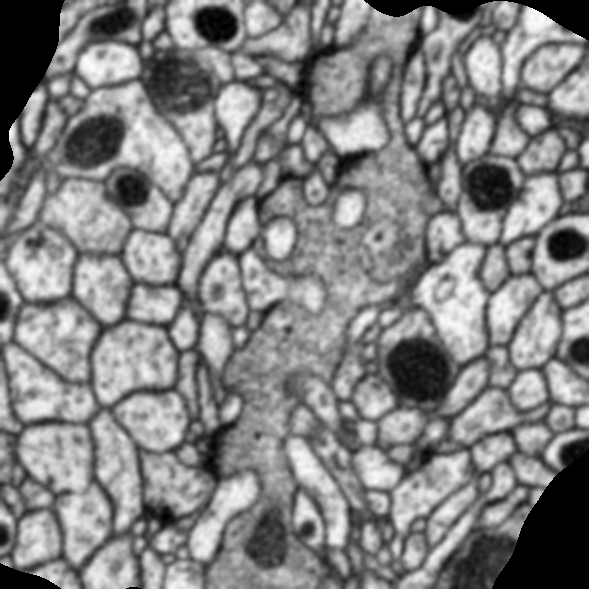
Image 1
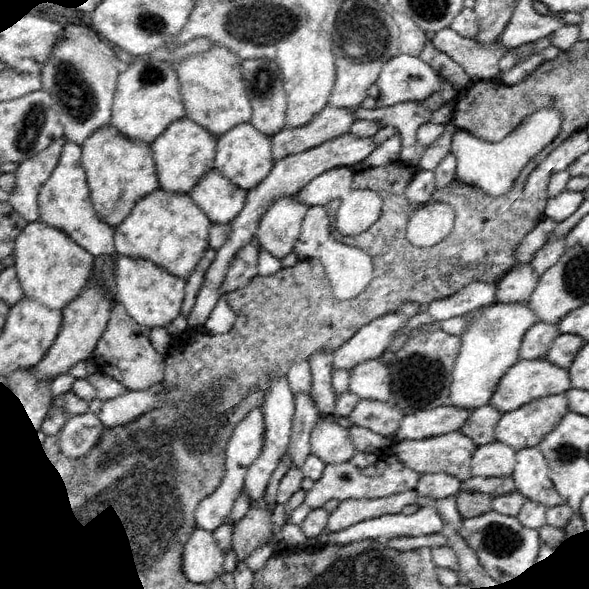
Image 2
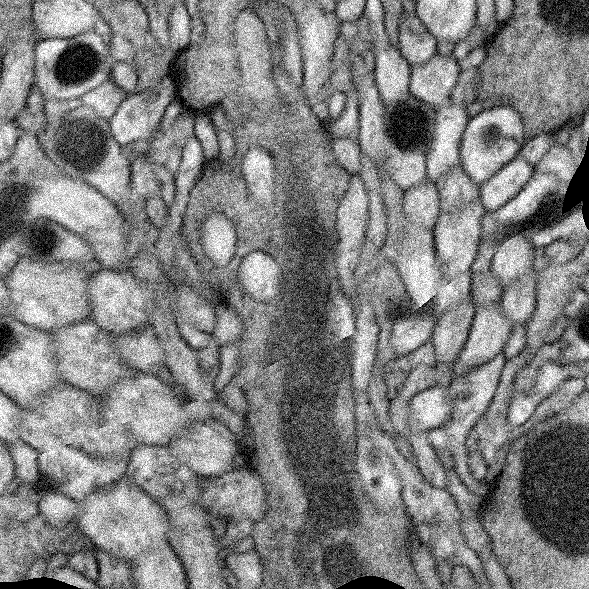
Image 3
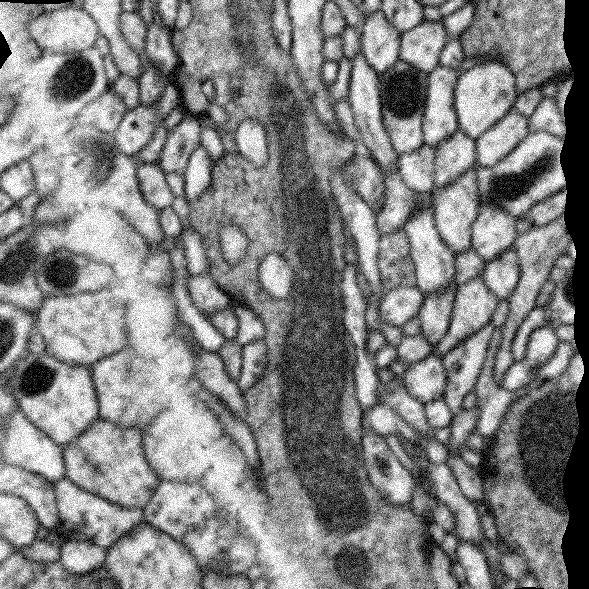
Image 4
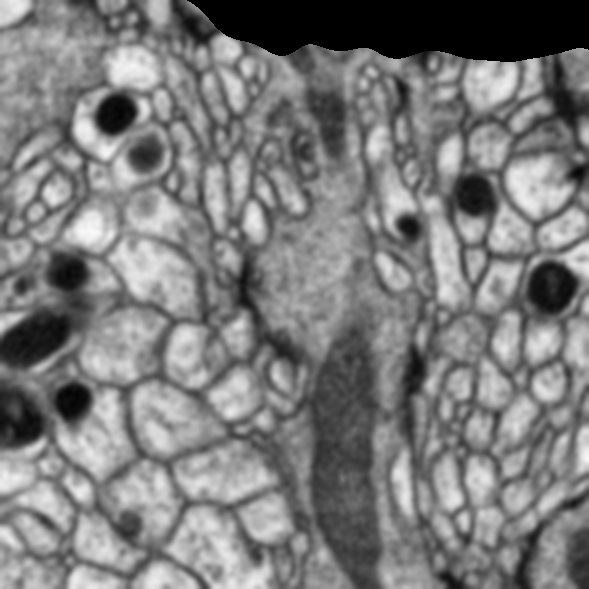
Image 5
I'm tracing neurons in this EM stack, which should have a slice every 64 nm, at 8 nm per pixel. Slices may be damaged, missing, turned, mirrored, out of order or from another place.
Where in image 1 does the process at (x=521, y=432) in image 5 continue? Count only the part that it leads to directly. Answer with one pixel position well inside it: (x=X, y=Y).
(x=492, y=412)

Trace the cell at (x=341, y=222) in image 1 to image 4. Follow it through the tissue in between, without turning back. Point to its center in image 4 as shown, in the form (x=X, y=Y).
(x=251, y=140)

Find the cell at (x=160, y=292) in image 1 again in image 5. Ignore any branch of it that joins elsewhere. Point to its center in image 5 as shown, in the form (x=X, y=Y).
(x=237, y=396)

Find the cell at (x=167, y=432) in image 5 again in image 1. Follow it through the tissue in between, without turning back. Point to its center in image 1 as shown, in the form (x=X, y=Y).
(x=101, y=284)

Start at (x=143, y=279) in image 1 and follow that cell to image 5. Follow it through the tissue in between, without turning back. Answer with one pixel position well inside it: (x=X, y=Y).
(x=194, y=357)

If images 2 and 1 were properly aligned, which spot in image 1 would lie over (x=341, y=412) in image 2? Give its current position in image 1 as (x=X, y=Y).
(x=375, y=443)

